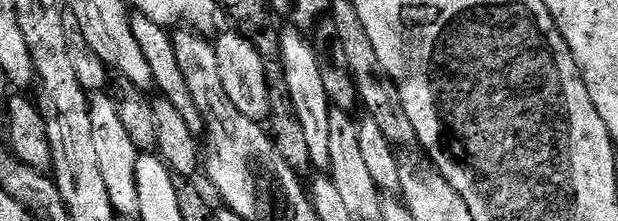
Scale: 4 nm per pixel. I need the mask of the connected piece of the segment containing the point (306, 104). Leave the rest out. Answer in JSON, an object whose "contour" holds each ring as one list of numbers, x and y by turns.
{"contour":[[285,27,280,32,280,48,281,48,281,64,286,70,286,86,290,89,290,99,294,101,294,112,301,123,302,130,305,135,306,146,308,148,310,166,315,170,322,172,329,171,330,166,330,116,331,108,326,89,322,87,322,70,318,70,318,58,316,51,311,43,308,44,303,40,301,33,291,27]]}

